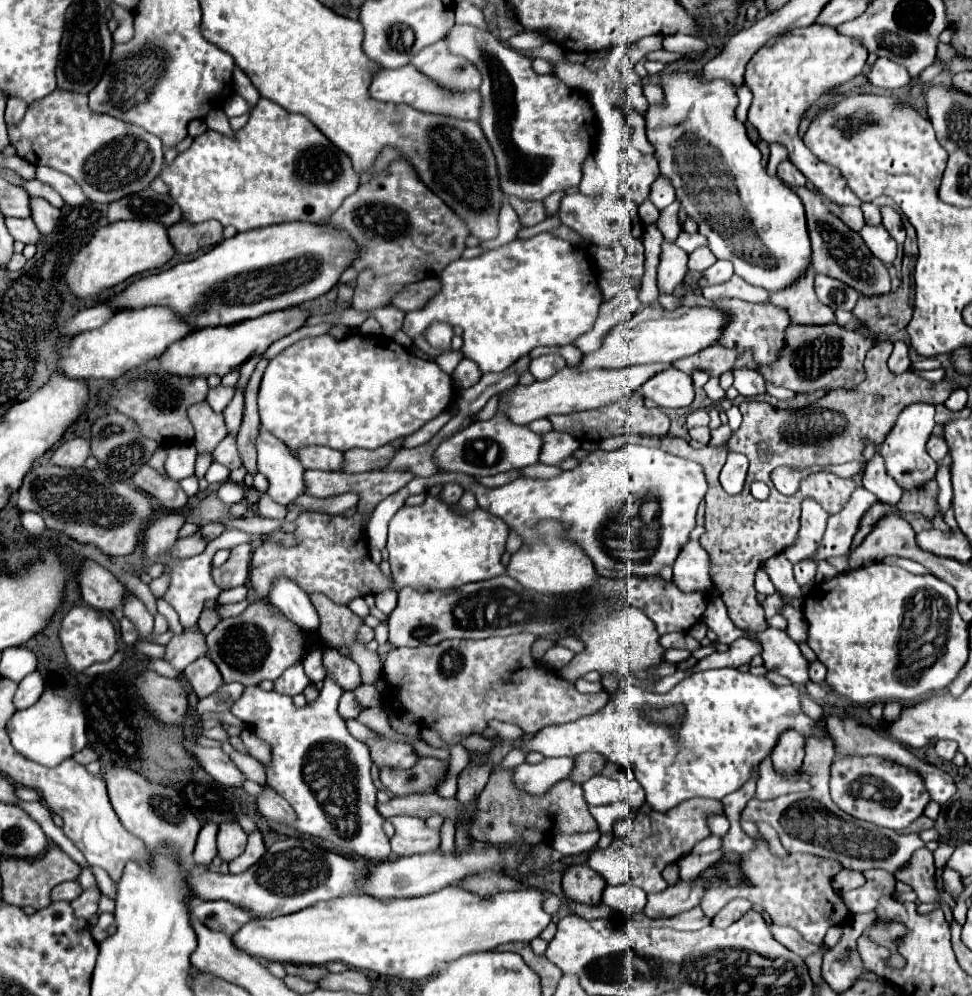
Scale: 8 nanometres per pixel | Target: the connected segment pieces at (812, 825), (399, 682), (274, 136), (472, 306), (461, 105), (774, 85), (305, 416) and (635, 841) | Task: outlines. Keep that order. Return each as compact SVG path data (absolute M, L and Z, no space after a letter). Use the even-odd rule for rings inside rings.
M808 736L806 738L806 758L804 758L804 770L808 774L808 782L812 784L810 792L796 792L778 796L774 800L762 802L758 798L752 798L744 812L742 820L750 822L768 822L780 836L782 846L788 852L808 852L824 858L840 860L846 868L864 872L868 868L882 868L890 874L894 874L898 868L902 868L914 850L922 848L922 840L918 834L898 834L890 828L880 828L870 822L862 822L852 818L850 814L842 812L828 794L828 780L830 780L830 764L834 760L834 744L828 736ZM846 832L852 832L858 838L848 838Z
M512 634L512 636L506 636L506 638L486 638L486 640L458 640L458 638L452 638L452 640L444 640L436 646L416 646L416 648L392 648L388 652L388 658L386 658L386 664L384 664L384 674L386 674L386 682L392 690L392 694L402 702L402 708L404 710L410 710L412 714L416 714L420 718L420 724L424 726L430 726L434 728L448 744L456 744L456 734L476 734L476 732L482 732L486 728L486 722L496 718L500 722L508 722L508 724L516 724L524 730L524 734L536 734L538 730L542 730L544 726L552 726L552 724L568 724L568 722L574 722L578 718L584 718L584 716L590 716L598 710L602 710L606 706L606 702L610 700L610 696L602 690L598 694L580 694L572 682L566 682L564 678L560 678L558 674L550 672L546 674L544 666L542 664L536 664L536 660L532 658L530 654L530 646L532 642L536 640L534 634Z
M260 98L250 112L248 124L232 138L206 130L194 138L192 146L178 154L170 166L162 168L160 178L168 184L170 196L180 206L184 220L204 222L218 220L224 226L234 226L238 232L248 232L262 226L282 222L320 222L326 214L338 210L346 196L358 188L358 176L344 152L340 152L304 114L286 112L272 100Z
M550 232L528 240L512 240L470 260L454 260L440 274L440 284L442 288L424 308L406 312L402 330L414 338L414 334L424 334L434 322L460 326L464 338L462 352L466 358L474 360L482 372L502 372L536 346L564 346L576 342L582 334L592 330L604 302L598 288L598 270L594 270L588 252Z
M406 64L398 70L380 70L372 84L370 84L370 96L382 102L394 102L394 104L408 104L422 112L434 112L434 114L446 114L454 118L468 118L468 120L480 120L482 110L482 96L480 90L446 90L438 82L430 80L428 76L414 70L412 64Z
M808 26L798 28L782 38L772 38L762 46L748 62L744 72L744 82L752 92L752 106L748 110L748 122L758 130L760 138L766 142L780 142L790 152L790 162L802 170L802 174L820 190L828 200L836 204L854 204L860 206L862 202L850 192L846 180L838 170L818 162L810 150L804 146L802 138L798 136L798 126L802 114L824 94L838 84L844 84L858 76L864 70L868 52L860 46L858 40L846 38L838 34L830 26Z
M322 334L298 340L268 362L260 384L258 408L262 426L280 438L292 452L306 446L328 446L346 452L352 448L380 448L396 438L414 434L428 420L446 410L452 398L450 376L442 372L436 362L418 358L402 346L396 348L386 336L350 334L336 340L330 334Z
M694 798L680 802L674 806L674 810L668 810L666 814L654 814L650 806L642 806L634 820L634 830L632 830L632 842L630 836L626 840L614 838L612 844L606 850L592 850L588 858L588 866L598 872L606 884L634 884L642 888L644 892L662 892L666 890L666 882L662 880L662 870L666 864L676 862L680 856L688 854L692 846L706 836L710 836L706 828L706 816L718 812L722 814L722 802L706 800L706 798Z

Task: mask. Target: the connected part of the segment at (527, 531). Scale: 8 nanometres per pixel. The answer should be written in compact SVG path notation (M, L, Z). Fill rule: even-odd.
M626 444L614 452L590 452L578 468L566 470L556 478L518 478L500 488L484 488L474 482L472 476L438 470L430 478L414 478L406 488L376 506L366 526L368 544L378 550L386 546L388 522L396 510L404 506L408 496L424 494L436 484L444 486L450 482L460 484L464 490L472 490L480 508L500 516L524 538L524 542L534 540L534 524L538 520L554 518L564 522L570 528L568 538L584 548L594 562L596 572L604 578L626 578L630 574L648 578L660 574L664 566L672 566L682 546L690 540L690 532L696 528L696 510L708 490L700 464L672 456L660 448L634 444Z

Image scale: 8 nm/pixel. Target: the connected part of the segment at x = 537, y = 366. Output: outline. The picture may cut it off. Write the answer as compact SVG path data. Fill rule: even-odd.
M544 354L544 356L534 358L530 362L530 372L534 374L536 380L546 380L556 370L562 370L564 366L566 366L566 362L564 362L564 358L560 354Z

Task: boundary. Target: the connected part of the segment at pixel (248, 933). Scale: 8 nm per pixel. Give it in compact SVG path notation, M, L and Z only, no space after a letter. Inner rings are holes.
M458 886L442 888L434 894L418 898L398 898L388 904L378 902L370 896L344 896L332 898L328 902L318 902L300 912L270 918L270 920L250 920L234 936L232 942L238 950L252 958L266 962L290 962L290 964L328 964L342 962L358 970L370 970L378 976L394 976L406 980L424 980L432 976L440 962L452 962L464 954L484 952L506 942L530 942L550 924L550 914L542 910L540 890L514 890L500 892L488 898L474 896Z

